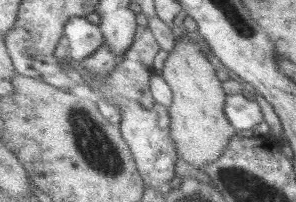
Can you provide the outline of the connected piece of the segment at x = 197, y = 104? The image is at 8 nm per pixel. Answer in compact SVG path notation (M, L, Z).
M186 35L177 37L176 40L177 44L173 52L168 54L161 72L173 93L173 100L168 108L171 136L178 156L185 159L190 167L204 172L204 166L222 155L229 139L238 130L231 126L226 117L224 106L227 92L222 87L223 81L217 76L208 55Z

